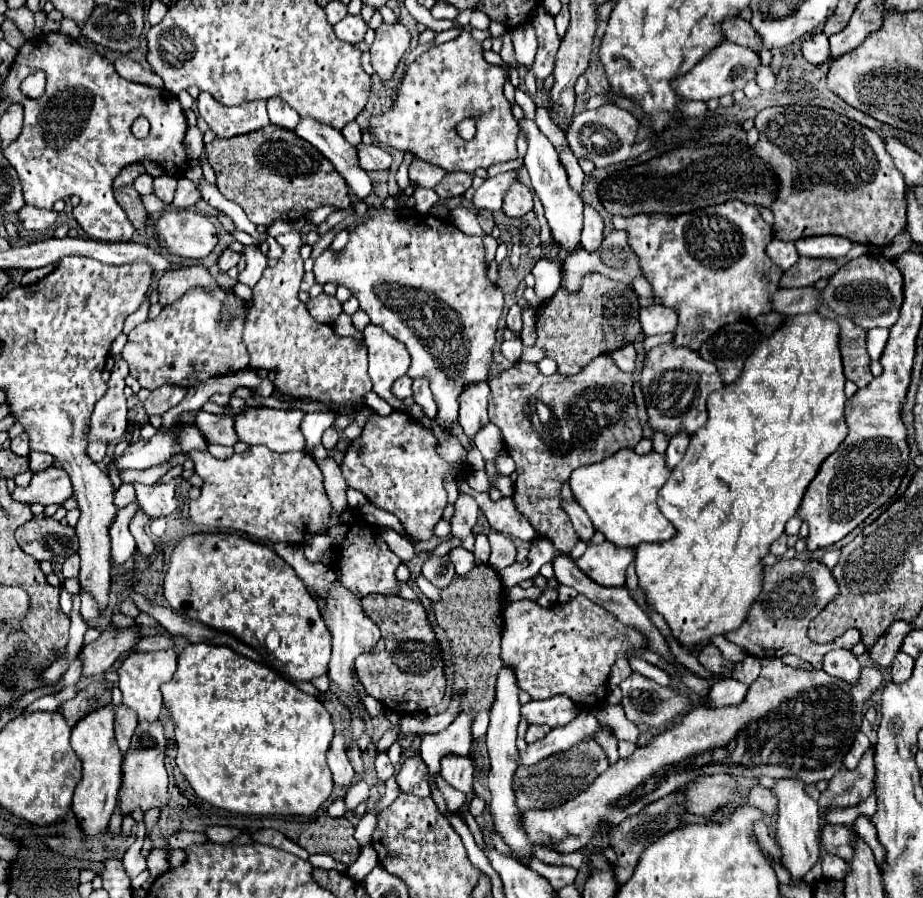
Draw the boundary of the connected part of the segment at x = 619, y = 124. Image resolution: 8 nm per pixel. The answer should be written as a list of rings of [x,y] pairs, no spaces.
[[[601,105],[599,109],[583,111],[577,117],[573,117],[567,129],[567,141],[577,159],[589,159],[595,163],[597,169],[601,169],[601,167],[609,167],[609,165],[639,157],[643,151],[647,151],[655,143],[655,139],[635,143],[637,129],[639,129],[639,123],[629,111],[619,109],[615,105]]]

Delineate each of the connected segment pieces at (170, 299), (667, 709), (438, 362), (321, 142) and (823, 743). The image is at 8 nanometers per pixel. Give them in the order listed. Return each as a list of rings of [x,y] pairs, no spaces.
[[[203,265],[165,271],[157,283],[159,301],[161,301],[161,305],[175,303],[177,299],[181,299],[185,295],[185,291],[189,291],[193,287],[211,289],[211,287],[217,287],[217,283],[213,281],[211,273]]]
[[[631,673],[619,687],[623,691],[621,707],[625,709],[627,719],[635,725],[661,727],[663,723],[689,711],[689,697],[657,685],[641,673]]]
[[[379,211],[367,221],[359,223],[349,233],[349,243],[343,249],[341,259],[333,259],[333,251],[327,249],[315,259],[315,281],[325,285],[335,281],[347,285],[359,299],[361,309],[371,317],[371,323],[383,327],[389,335],[405,343],[411,353],[409,377],[427,377],[431,391],[439,407],[437,421],[447,427],[457,419],[459,403],[457,395],[467,383],[487,381],[489,365],[493,361],[493,343],[499,315],[503,311],[503,293],[487,279],[485,249],[481,237],[465,235],[449,221],[415,213],[401,217],[391,211]]]
[[[301,118],[295,128],[295,134],[317,147],[343,175],[349,189],[357,199],[365,199],[371,193],[371,179],[365,169],[361,169],[355,147],[345,141],[341,131],[315,119]]]
[[[763,659],[761,665],[761,675],[751,683],[743,703],[719,709],[695,707],[679,725],[655,735],[649,745],[637,747],[629,759],[619,759],[617,765],[611,765],[593,781],[589,789],[579,793],[575,799],[555,809],[523,811],[523,825],[531,841],[539,845],[551,845],[559,853],[577,851],[589,843],[601,821],[619,825],[623,819],[637,815],[655,799],[679,791],[697,775],[731,773],[739,777],[797,777],[805,783],[817,783],[821,779],[829,781],[843,767],[843,757],[851,749],[855,733],[861,729],[863,709],[871,695],[881,687],[883,673],[877,667],[861,667],[859,685],[847,685],[847,681],[839,681],[817,669],[807,671],[787,667],[781,663],[781,659]]]

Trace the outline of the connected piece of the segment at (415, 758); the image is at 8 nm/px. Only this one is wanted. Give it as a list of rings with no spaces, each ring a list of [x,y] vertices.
[[[411,755],[403,765],[401,771],[395,775],[397,785],[403,793],[413,793],[419,797],[431,795],[429,783],[427,783],[427,765],[419,755]]]

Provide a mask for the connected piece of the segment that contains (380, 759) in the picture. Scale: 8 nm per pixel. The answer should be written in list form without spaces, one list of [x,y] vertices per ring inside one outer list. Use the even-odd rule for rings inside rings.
[[[377,751],[375,753],[375,771],[377,771],[377,777],[381,781],[387,781],[393,773],[395,773],[395,767],[391,763],[391,759],[387,757],[385,751]]]

